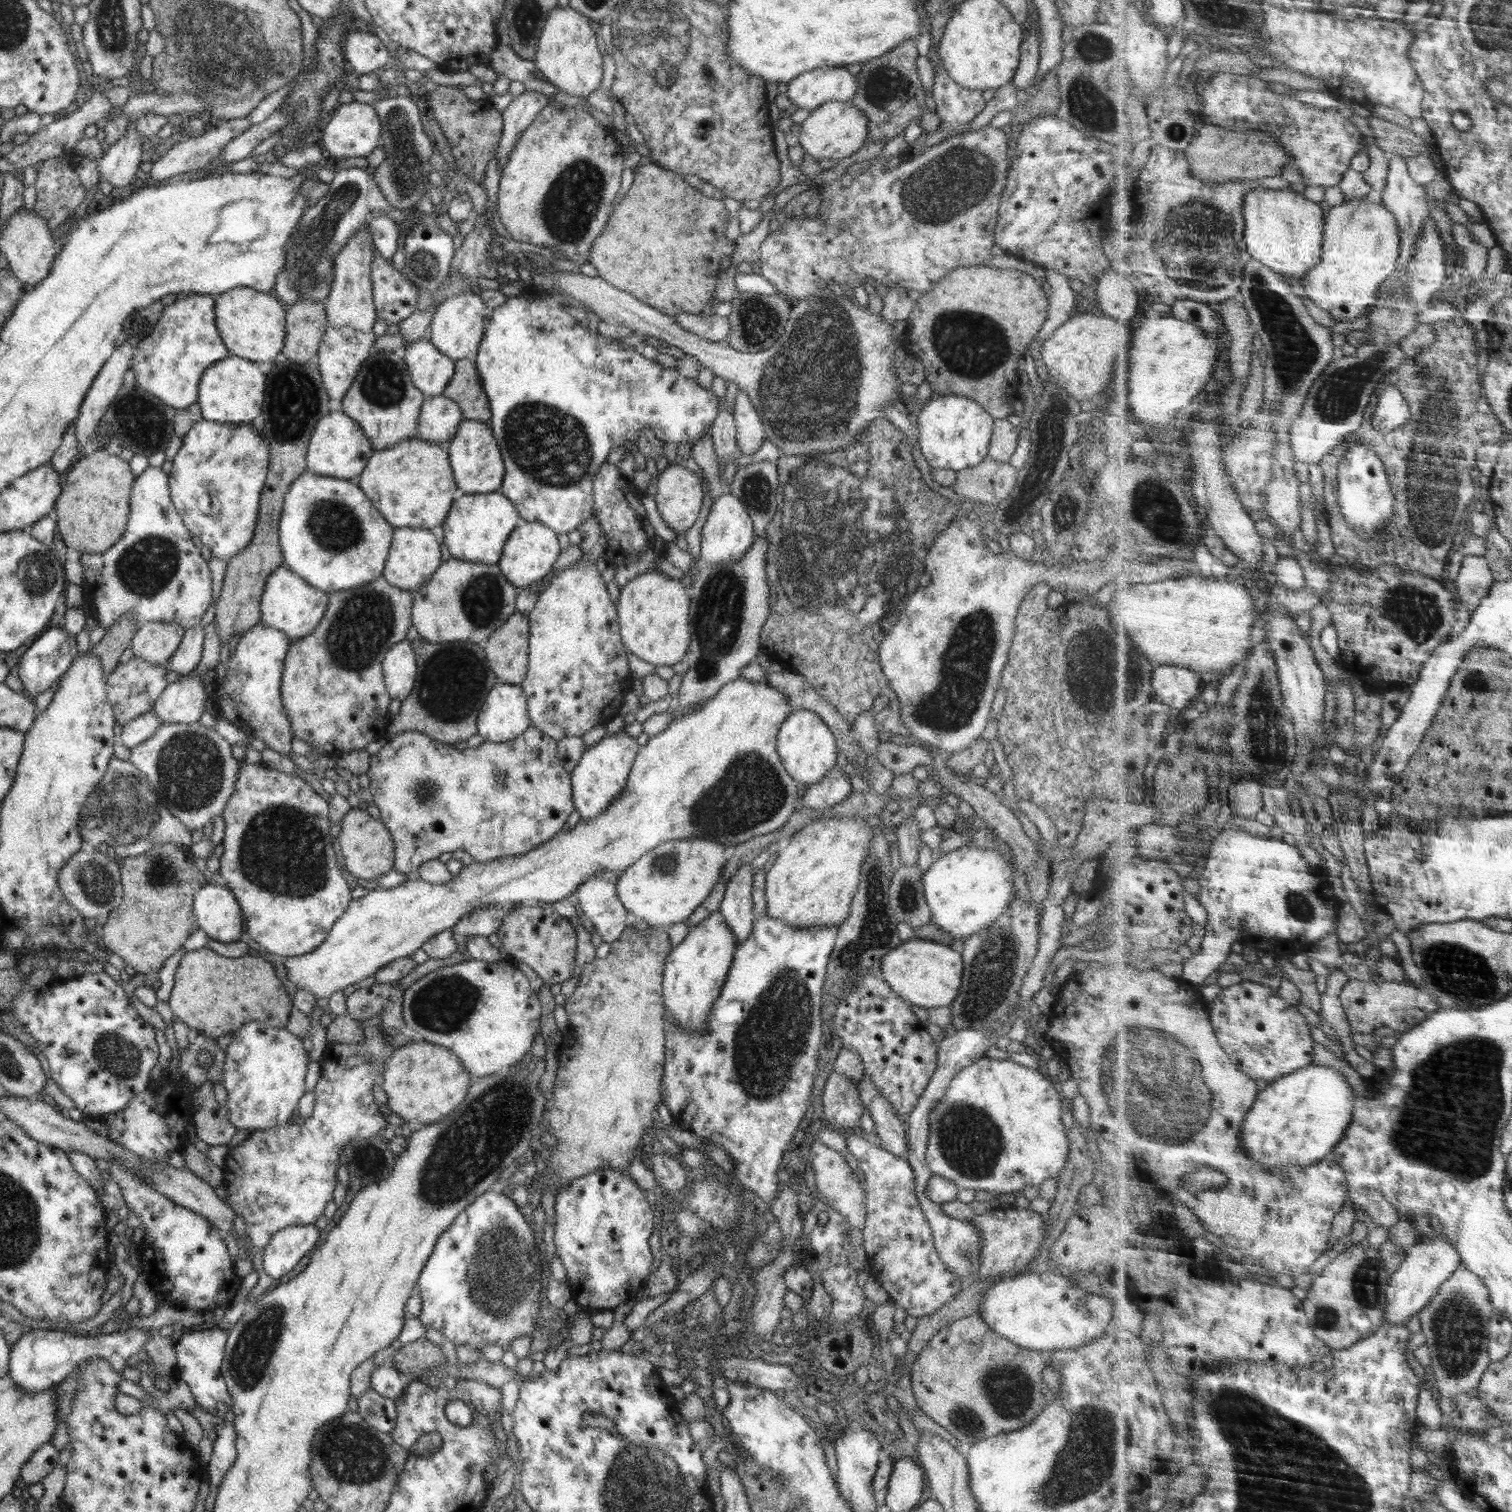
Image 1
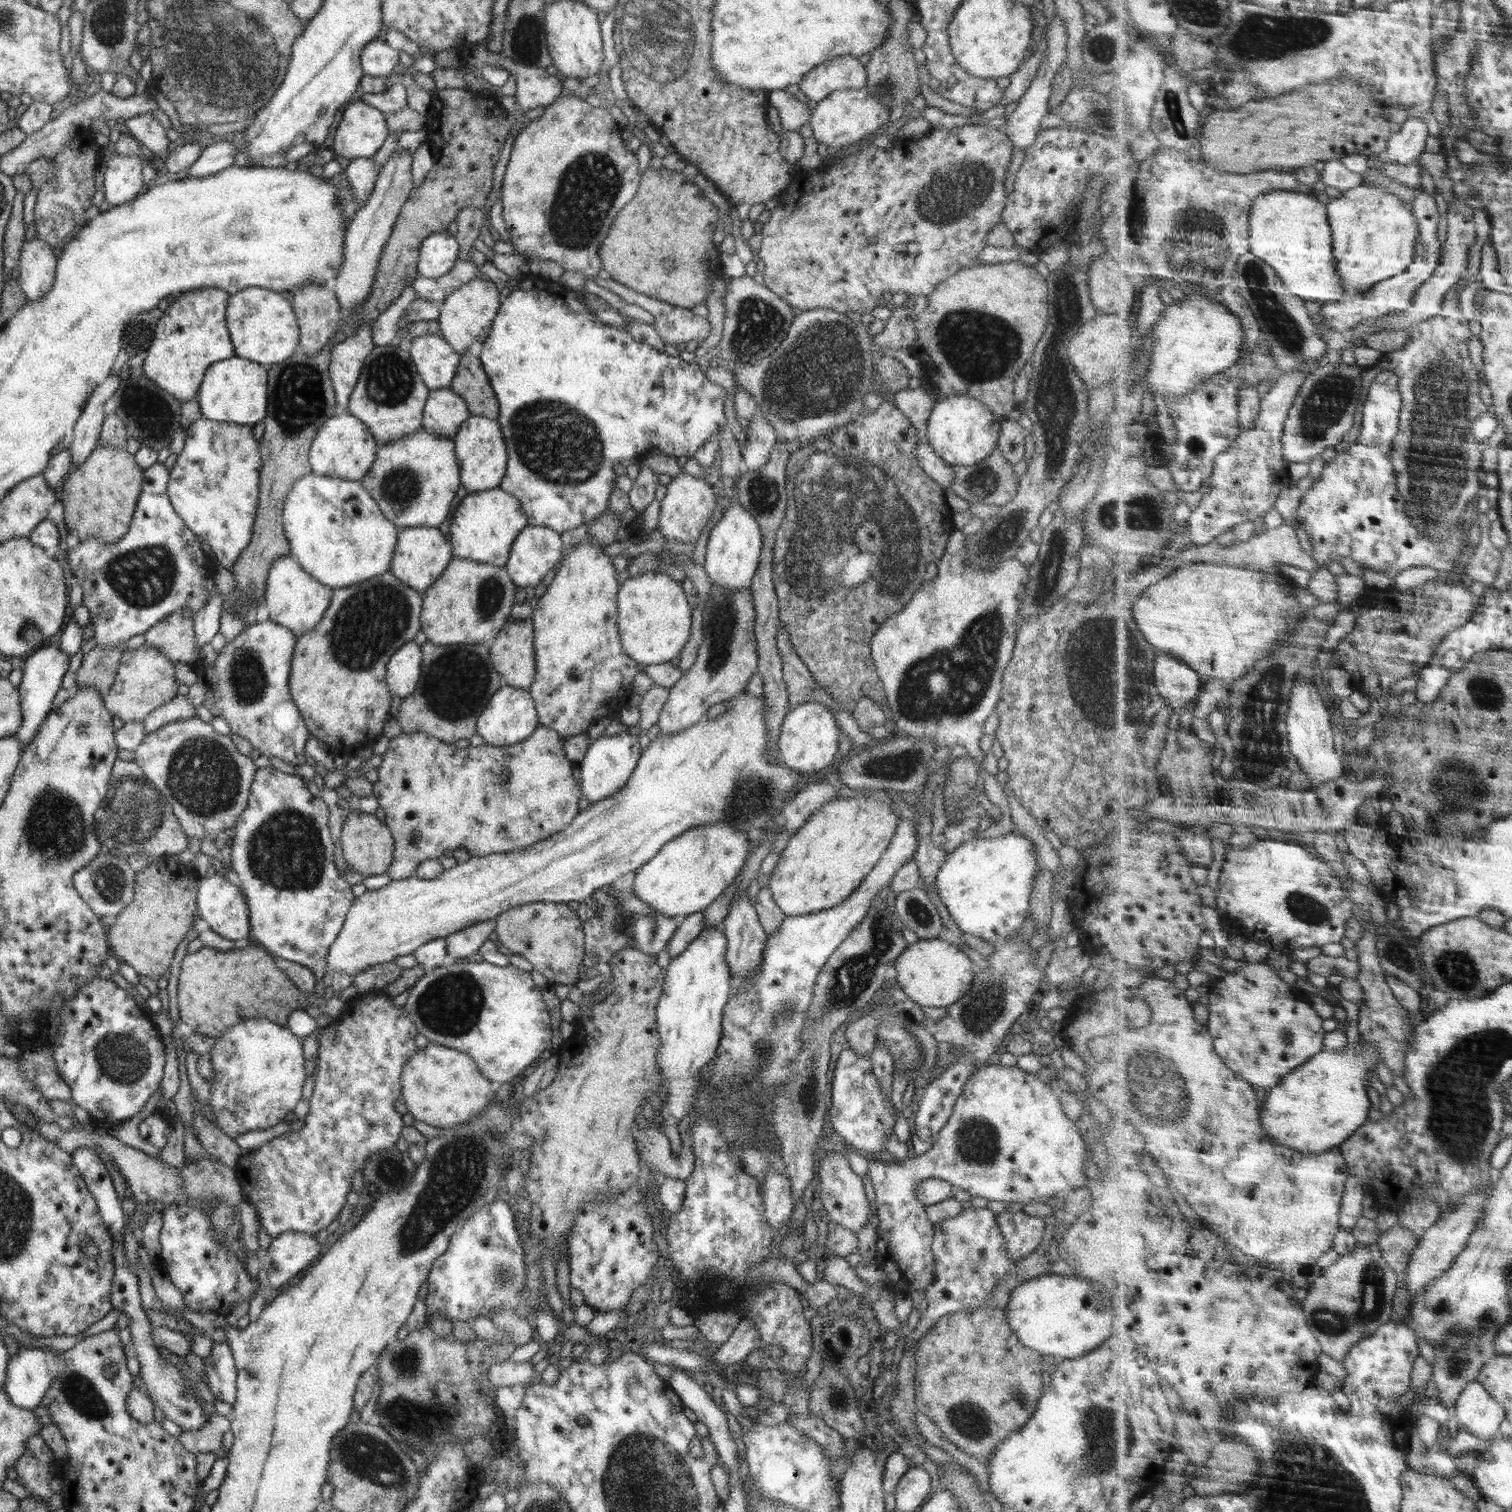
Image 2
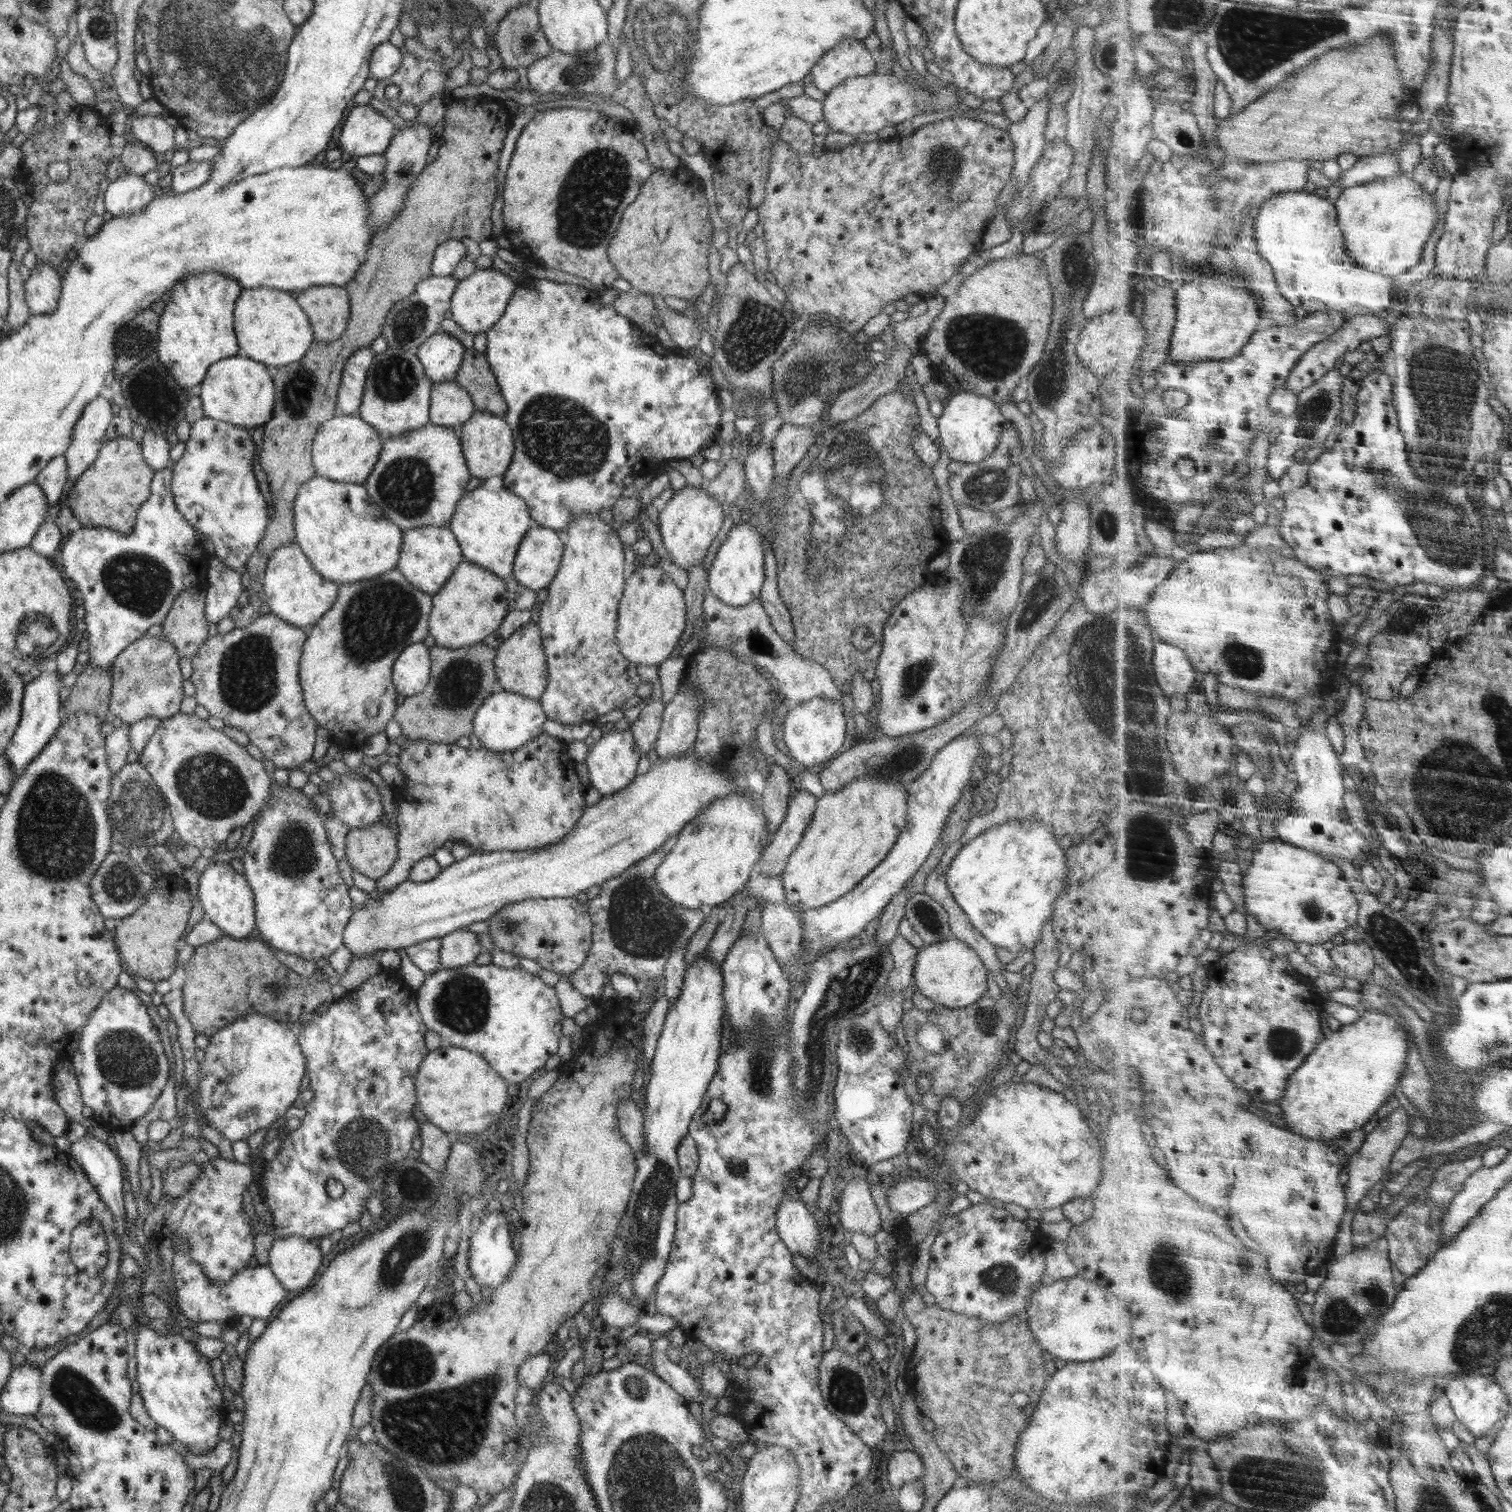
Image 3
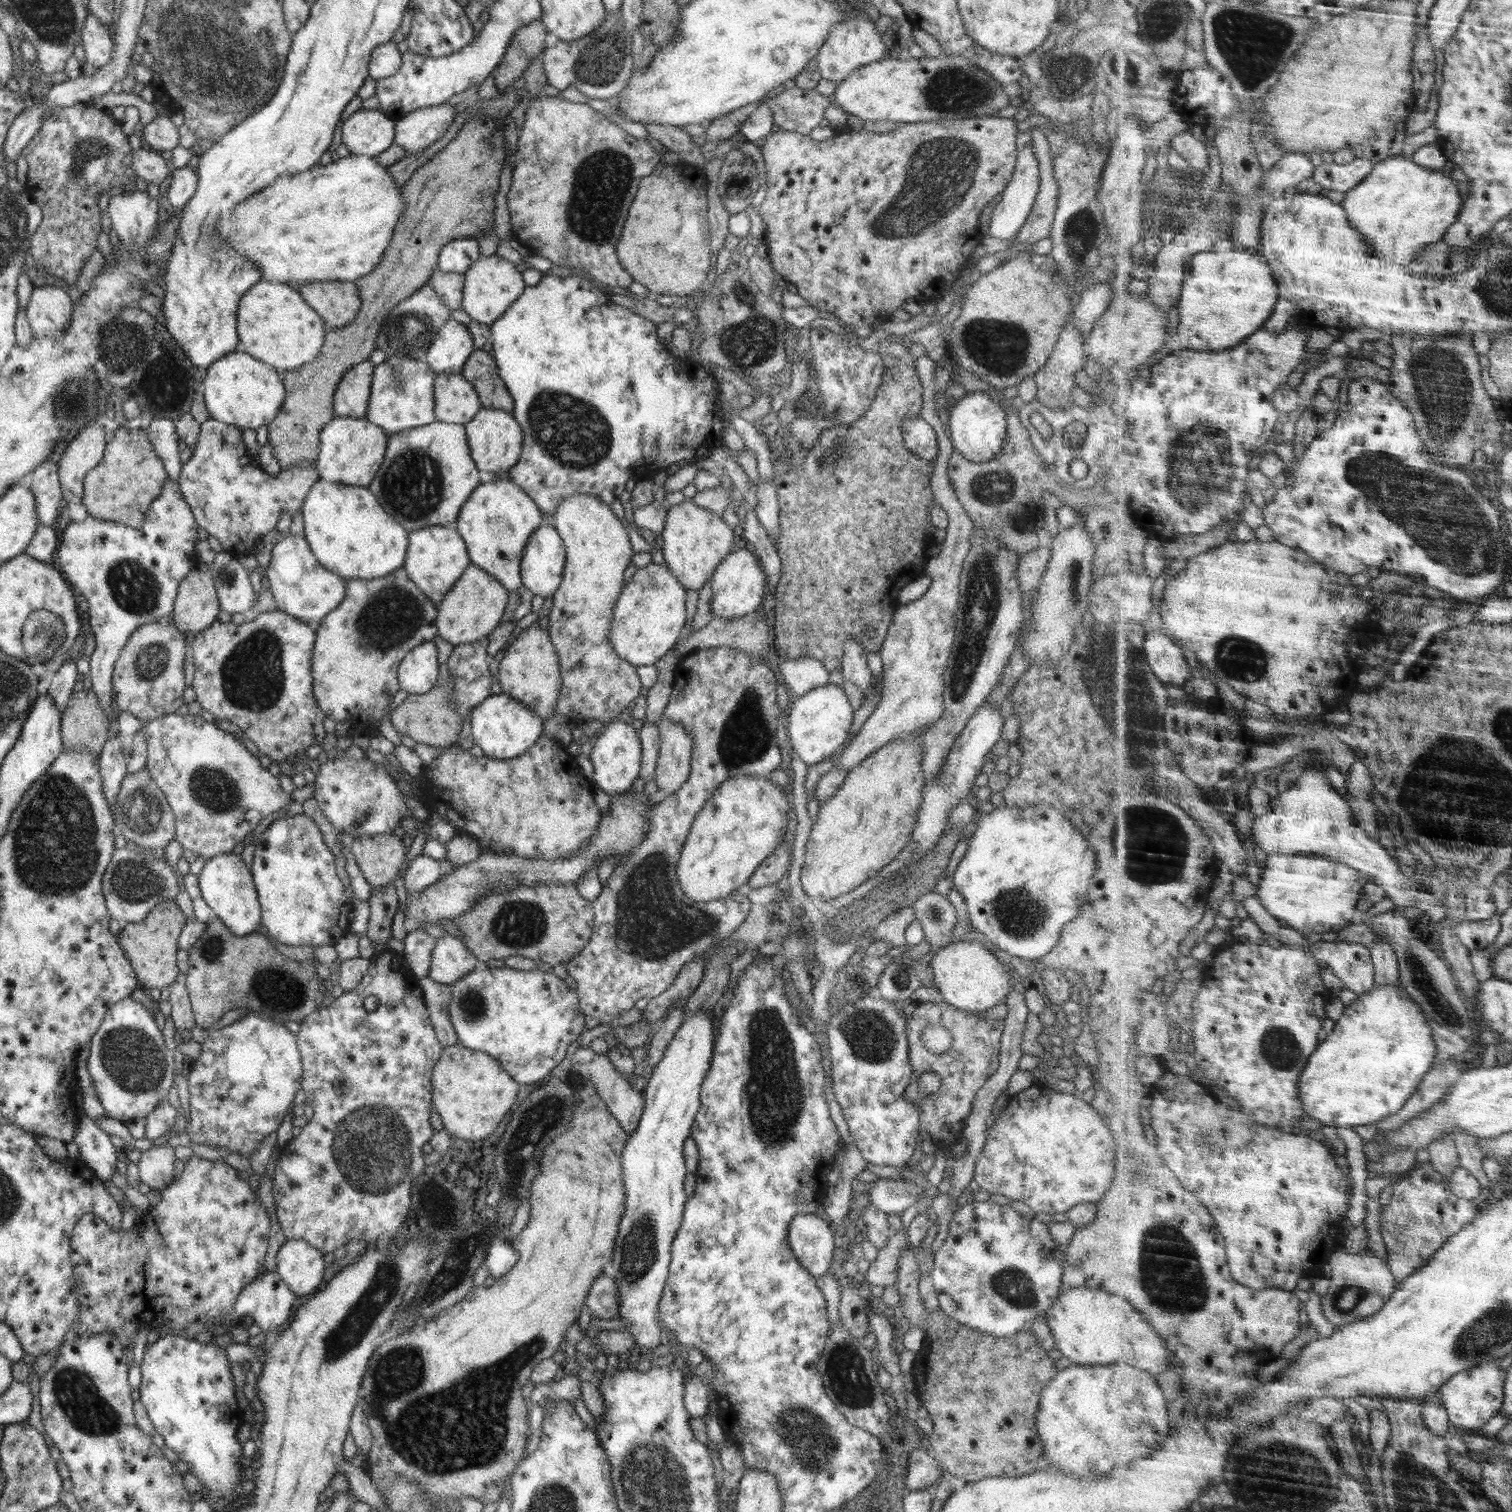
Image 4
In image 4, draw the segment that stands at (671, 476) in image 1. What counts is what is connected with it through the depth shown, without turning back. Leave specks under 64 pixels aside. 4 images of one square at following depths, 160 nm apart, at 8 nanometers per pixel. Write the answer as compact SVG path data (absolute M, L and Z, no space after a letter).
M692 500L672 505L667 510L665 520L660 534L664 564L684 588L700 592L705 583L711 580L722 559L740 542L739 531L734 531L717 514L699 507Z

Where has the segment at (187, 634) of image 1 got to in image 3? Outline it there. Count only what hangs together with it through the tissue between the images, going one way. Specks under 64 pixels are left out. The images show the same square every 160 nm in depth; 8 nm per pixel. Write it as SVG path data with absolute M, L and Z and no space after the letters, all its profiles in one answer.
M211 557L208 564L207 596L205 613L209 624L217 624L228 616L241 594L247 589L242 586L242 575L232 571L218 557Z

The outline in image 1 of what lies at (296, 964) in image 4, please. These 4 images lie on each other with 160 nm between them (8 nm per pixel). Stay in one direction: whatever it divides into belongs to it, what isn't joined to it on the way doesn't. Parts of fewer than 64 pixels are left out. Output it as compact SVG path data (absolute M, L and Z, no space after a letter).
M208 946L194 952L186 951L179 961L168 1001L174 1016L187 1024L193 1033L213 1039L235 1033L243 1024L254 1021L254 1018L270 1026L284 1027L293 1000L278 979L274 965L254 954L232 958L218 954Z

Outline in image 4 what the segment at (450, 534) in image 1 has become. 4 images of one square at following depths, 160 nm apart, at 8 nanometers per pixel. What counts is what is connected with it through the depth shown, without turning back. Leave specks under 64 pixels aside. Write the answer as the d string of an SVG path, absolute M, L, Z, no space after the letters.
M498 479L474 488L468 500L462 504L454 528L466 545L471 563L494 577L508 592L523 585L520 563L530 535L540 527L541 509L511 479Z

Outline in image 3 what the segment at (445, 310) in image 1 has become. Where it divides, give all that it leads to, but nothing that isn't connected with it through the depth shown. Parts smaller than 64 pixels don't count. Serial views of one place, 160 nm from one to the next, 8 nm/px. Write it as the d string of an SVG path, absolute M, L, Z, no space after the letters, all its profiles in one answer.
M493 267L488 269L477 268L466 278L457 282L456 290L452 296L450 312L452 319L464 332L476 335L486 333L508 308L510 298L516 292L516 283L502 271Z

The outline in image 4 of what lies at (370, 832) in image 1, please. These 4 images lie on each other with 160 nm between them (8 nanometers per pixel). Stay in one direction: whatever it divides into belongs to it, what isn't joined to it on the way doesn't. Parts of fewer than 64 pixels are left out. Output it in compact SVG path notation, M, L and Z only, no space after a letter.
M393 833L355 838L349 850L371 887L392 883L407 853L403 840Z

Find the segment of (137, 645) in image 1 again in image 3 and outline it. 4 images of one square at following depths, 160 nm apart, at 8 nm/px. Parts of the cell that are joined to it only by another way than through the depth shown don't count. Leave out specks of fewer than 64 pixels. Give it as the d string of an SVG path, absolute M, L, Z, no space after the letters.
M206 589L183 590L161 623L161 637L177 648L179 658L192 658L209 637L209 622L205 613L206 596Z

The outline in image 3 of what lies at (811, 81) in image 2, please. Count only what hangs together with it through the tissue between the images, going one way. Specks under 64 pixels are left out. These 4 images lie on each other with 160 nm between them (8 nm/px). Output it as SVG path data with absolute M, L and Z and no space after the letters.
M845 38L812 67L812 84L826 94L847 78L874 73L876 61L858 38Z

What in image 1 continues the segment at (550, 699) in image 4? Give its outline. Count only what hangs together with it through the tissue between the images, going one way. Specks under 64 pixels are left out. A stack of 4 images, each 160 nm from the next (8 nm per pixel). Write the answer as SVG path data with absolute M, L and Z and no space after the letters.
M515 610L484 646L487 664L501 682L518 685L528 672L529 617Z

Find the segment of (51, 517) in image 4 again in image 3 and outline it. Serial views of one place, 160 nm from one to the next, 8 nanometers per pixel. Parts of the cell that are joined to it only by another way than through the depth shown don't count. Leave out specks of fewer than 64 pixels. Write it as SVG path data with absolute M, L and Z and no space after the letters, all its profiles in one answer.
M64 455L55 456L50 460L37 474L35 482L44 491L49 507L55 505L62 496L62 488L68 482L67 462Z

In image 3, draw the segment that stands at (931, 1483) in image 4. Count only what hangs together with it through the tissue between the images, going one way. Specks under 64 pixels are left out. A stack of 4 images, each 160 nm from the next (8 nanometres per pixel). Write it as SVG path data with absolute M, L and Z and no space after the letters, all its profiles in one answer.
M901 1447L894 1451L890 1462L887 1462L887 1478L889 1484L896 1490L903 1484L920 1480L923 1460L914 1450Z

